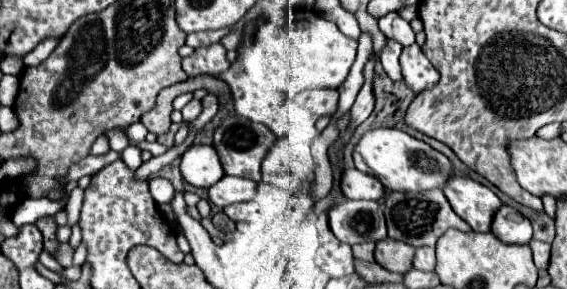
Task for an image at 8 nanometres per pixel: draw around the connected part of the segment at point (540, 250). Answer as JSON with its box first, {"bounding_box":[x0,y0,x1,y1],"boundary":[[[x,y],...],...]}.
{"bounding_box":[529,240,551,270],"boundary":[[[531,240],[529,242],[531,250],[533,250],[533,260],[535,260],[535,266],[539,270],[545,270],[549,266],[549,256],[551,256],[551,244],[545,244],[545,242],[537,242],[537,240]]]}

